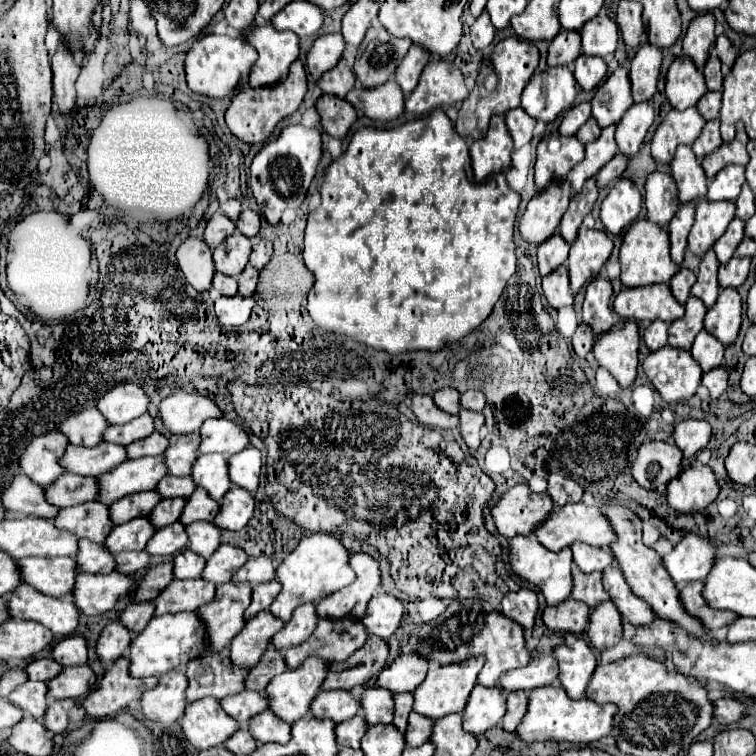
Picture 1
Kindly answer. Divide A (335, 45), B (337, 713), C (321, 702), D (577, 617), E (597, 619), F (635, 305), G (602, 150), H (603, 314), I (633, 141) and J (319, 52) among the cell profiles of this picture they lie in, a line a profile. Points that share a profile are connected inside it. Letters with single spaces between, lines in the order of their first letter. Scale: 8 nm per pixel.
A J
B C
D
E
F
G
H
I

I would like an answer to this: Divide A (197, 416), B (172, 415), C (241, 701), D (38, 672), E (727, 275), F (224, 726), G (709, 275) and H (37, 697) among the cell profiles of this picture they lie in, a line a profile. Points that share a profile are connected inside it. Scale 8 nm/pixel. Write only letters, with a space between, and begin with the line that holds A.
A B
C
D
E
F
G
H

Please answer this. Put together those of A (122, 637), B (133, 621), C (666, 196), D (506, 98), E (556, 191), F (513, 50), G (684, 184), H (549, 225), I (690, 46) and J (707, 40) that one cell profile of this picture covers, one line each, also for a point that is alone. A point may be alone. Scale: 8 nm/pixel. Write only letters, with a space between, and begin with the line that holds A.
A
B
C
D F
E H
G
I J

